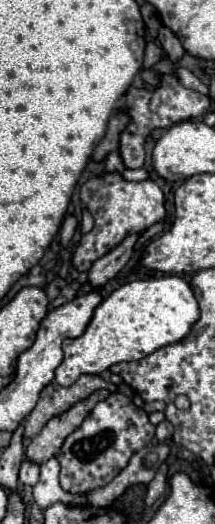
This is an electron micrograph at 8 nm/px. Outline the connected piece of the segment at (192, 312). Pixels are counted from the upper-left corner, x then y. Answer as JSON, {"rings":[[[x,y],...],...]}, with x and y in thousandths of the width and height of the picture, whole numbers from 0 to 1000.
{"rings":[[[744,527],[591,538],[563,550],[526,553],[442,588],[423,615],[405,618],[395,634],[367,645],[293,653],[302,683],[274,695],[274,702],[256,706],[256,725],[284,737],[330,737],[386,714],[470,714],[479,706],[507,706],[544,691],[656,687],[684,676],[702,676],[702,672],[721,672],[721,668],[740,668],[758,660],[786,660],[786,656],[814,656],[833,649],[851,649],[916,611],[926,611],[916,569],[907,569],[888,546],[851,531],[833,531],[833,527]]]}

